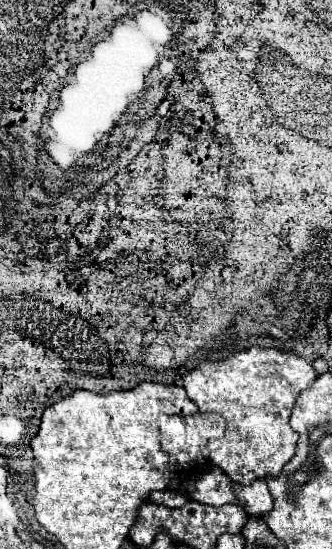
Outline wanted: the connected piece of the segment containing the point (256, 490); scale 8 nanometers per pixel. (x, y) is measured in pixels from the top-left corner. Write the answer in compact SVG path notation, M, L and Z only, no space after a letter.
M257 479L251 485L233 485L233 493L237 503L247 511L249 517L265 517L273 509L273 499L267 489L265 479Z

